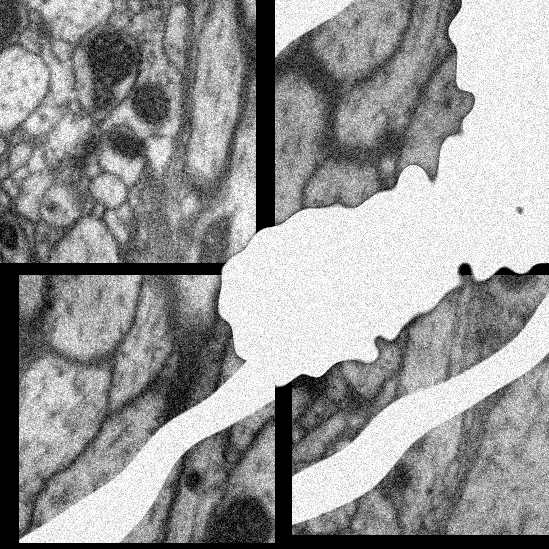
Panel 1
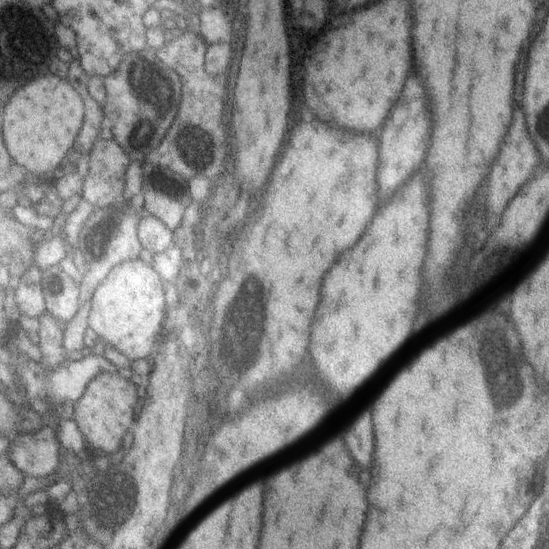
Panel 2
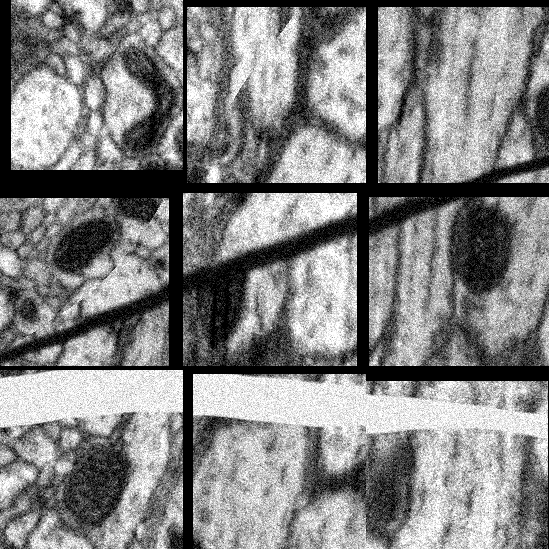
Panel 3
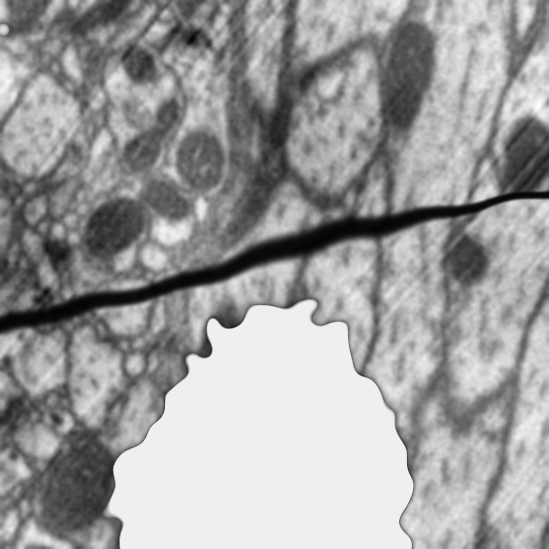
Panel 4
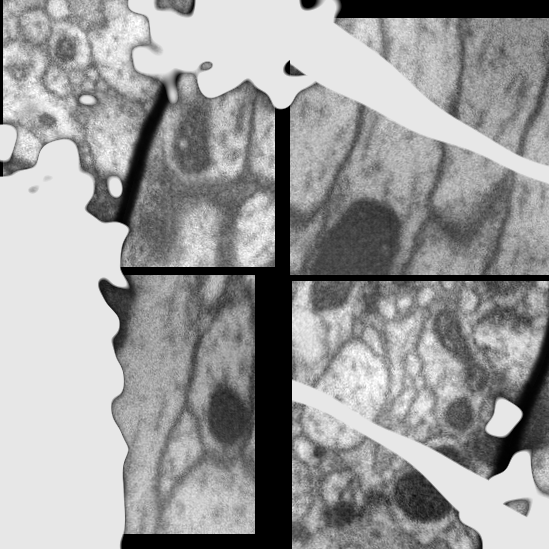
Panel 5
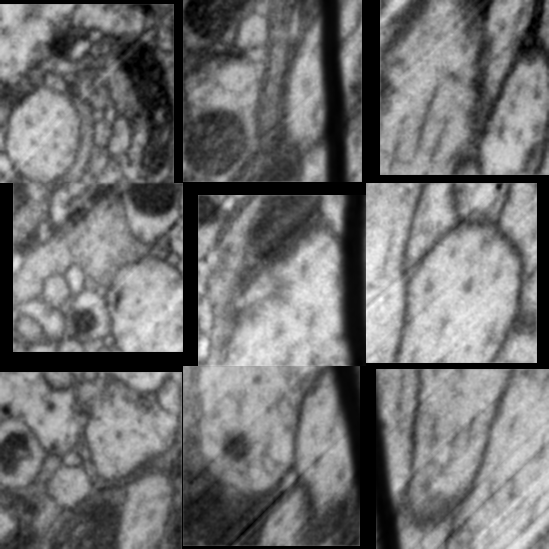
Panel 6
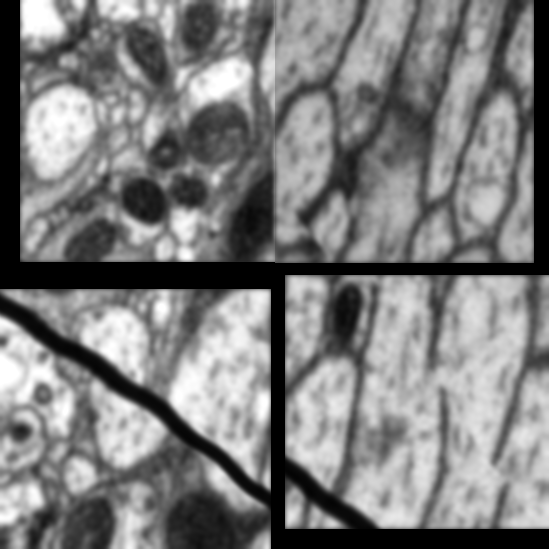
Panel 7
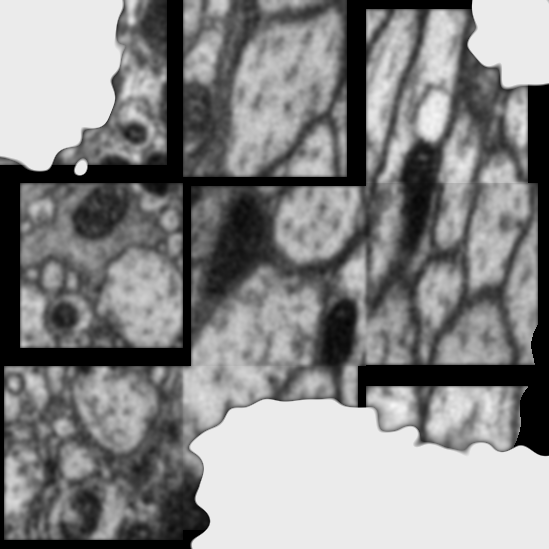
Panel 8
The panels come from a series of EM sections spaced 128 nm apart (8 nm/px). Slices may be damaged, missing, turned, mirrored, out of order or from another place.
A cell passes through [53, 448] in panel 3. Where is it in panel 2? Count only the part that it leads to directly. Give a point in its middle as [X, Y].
[36, 454]

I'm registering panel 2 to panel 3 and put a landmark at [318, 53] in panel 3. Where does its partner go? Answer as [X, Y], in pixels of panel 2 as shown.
[308, 70]

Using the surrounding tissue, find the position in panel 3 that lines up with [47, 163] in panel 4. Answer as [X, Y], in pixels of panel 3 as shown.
[48, 155]

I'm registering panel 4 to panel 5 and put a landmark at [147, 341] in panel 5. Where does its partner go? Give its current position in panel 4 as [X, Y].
[446, 114]

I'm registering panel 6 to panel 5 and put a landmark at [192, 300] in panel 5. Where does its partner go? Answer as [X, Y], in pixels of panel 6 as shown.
[492, 31]

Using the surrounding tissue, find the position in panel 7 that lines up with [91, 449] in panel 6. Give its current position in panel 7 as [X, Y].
[95, 435]

